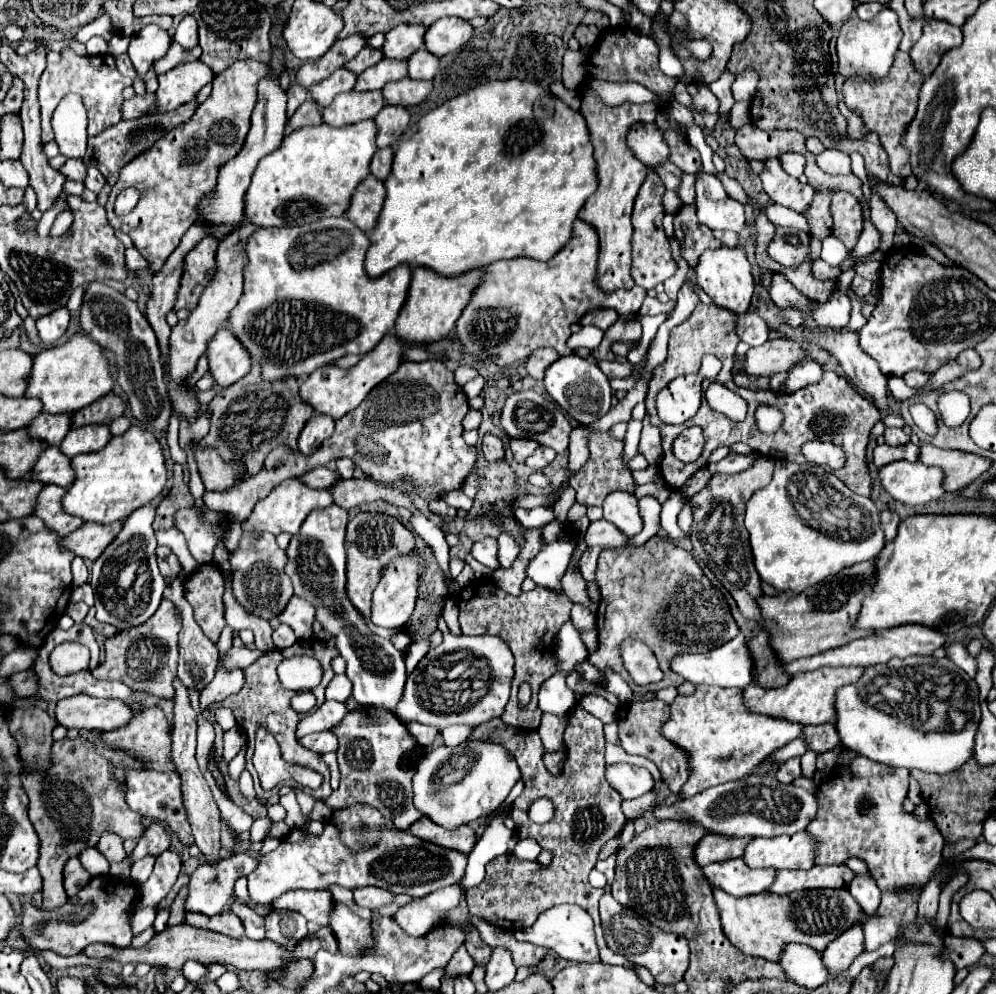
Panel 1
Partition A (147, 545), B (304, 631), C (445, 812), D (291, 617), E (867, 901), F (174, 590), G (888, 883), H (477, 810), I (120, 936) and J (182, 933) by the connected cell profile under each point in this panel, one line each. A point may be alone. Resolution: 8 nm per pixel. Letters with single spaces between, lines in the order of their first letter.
A
B D
C H
E
F
G
I
J

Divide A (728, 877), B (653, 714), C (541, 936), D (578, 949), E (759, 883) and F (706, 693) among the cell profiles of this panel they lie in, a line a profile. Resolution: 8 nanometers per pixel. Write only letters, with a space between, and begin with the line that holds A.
A E
B
C D
F

